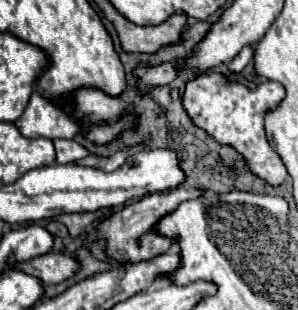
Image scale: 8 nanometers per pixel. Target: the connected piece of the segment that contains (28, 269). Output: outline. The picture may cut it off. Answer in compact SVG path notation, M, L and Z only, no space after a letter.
M46 253L34 257L32 261L18 263L16 269L22 269L24 273L40 279L44 285L58 285L74 277L82 269L82 265L74 257L60 255L60 253Z

